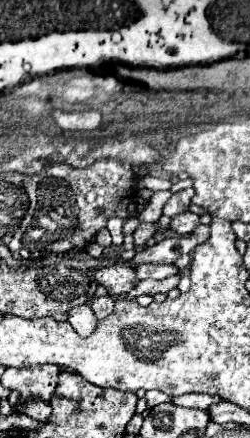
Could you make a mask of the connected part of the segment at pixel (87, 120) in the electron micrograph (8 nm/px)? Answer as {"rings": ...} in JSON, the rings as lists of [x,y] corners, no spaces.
{"rings":[[[55,111],[53,119],[59,129],[63,131],[91,131],[97,129],[101,123],[99,111],[81,111],[81,113],[67,113],[67,111]]]}

